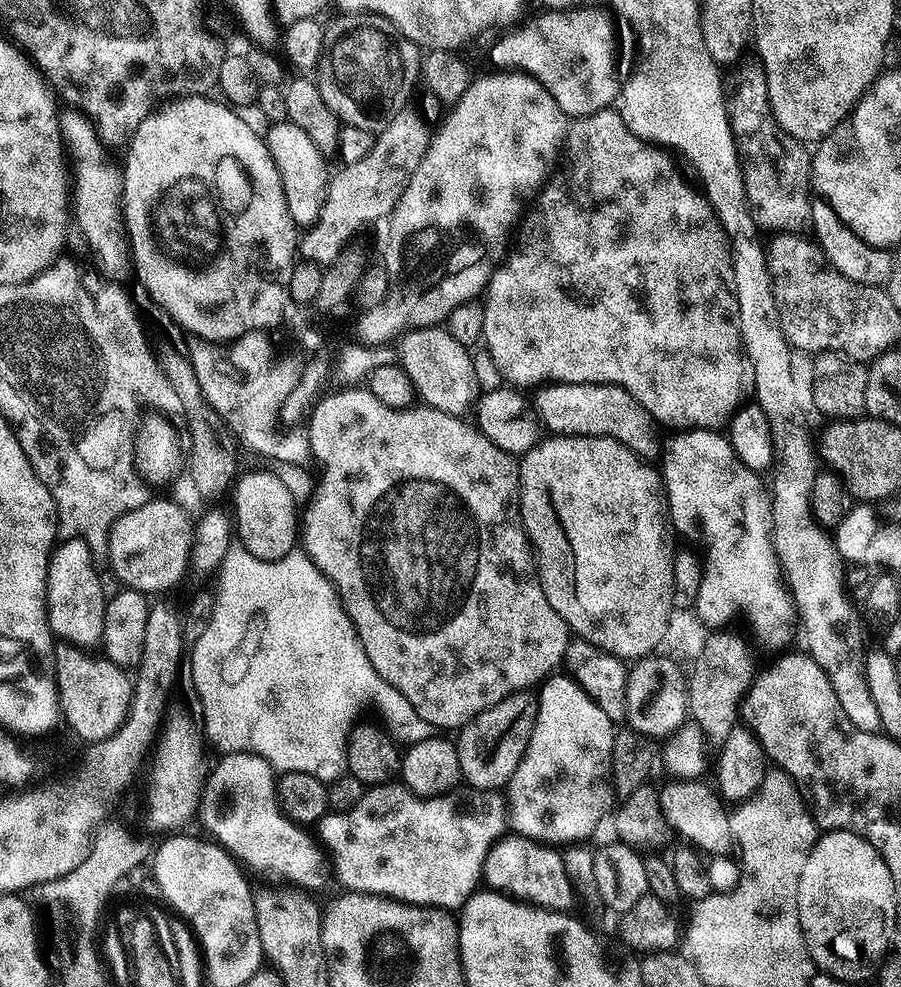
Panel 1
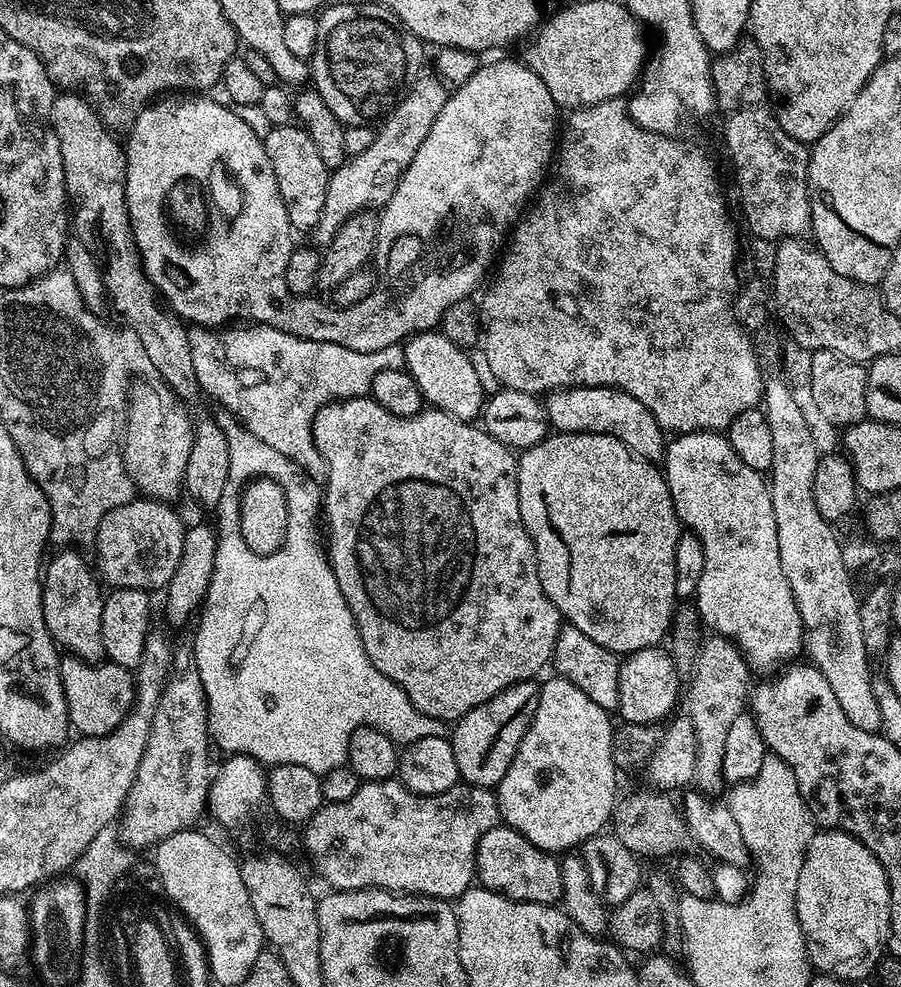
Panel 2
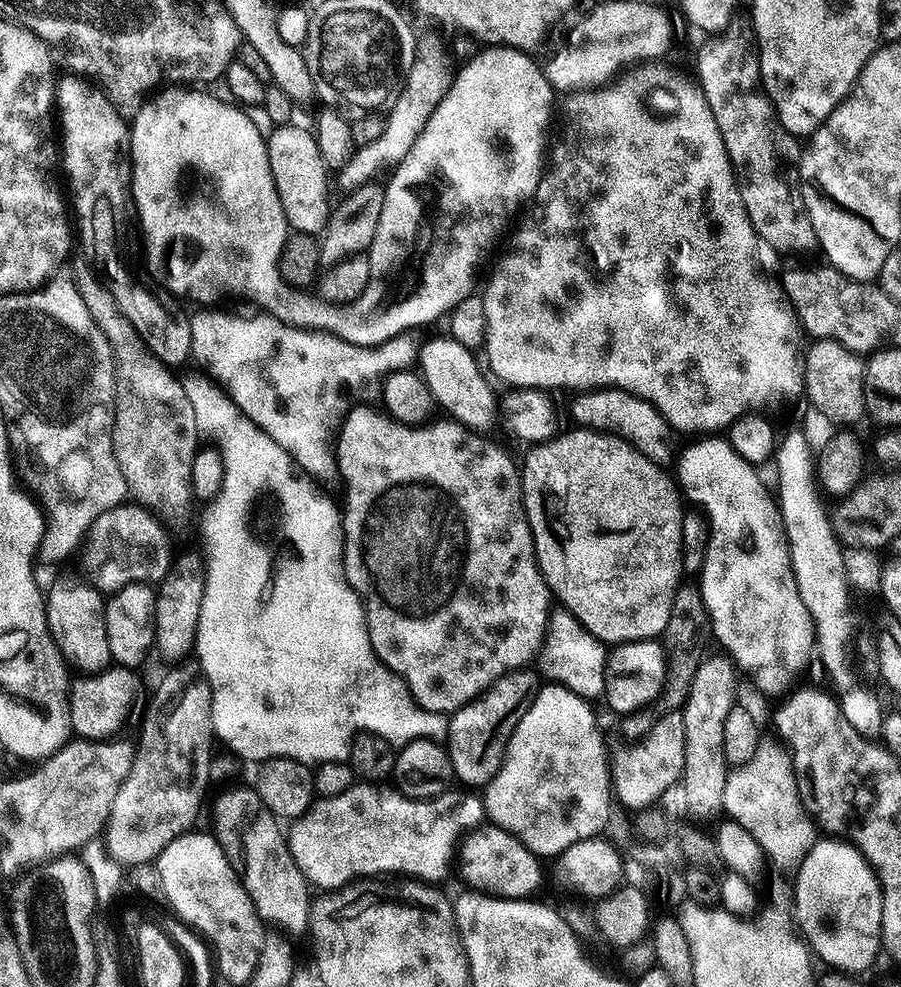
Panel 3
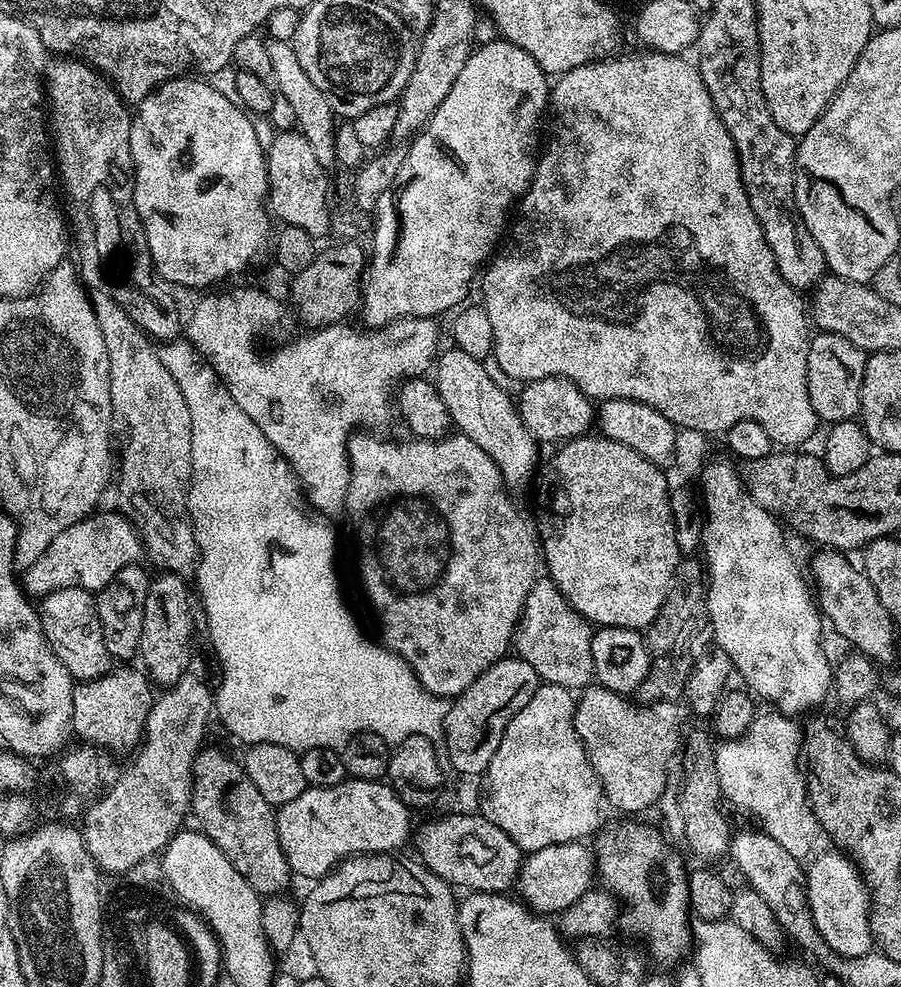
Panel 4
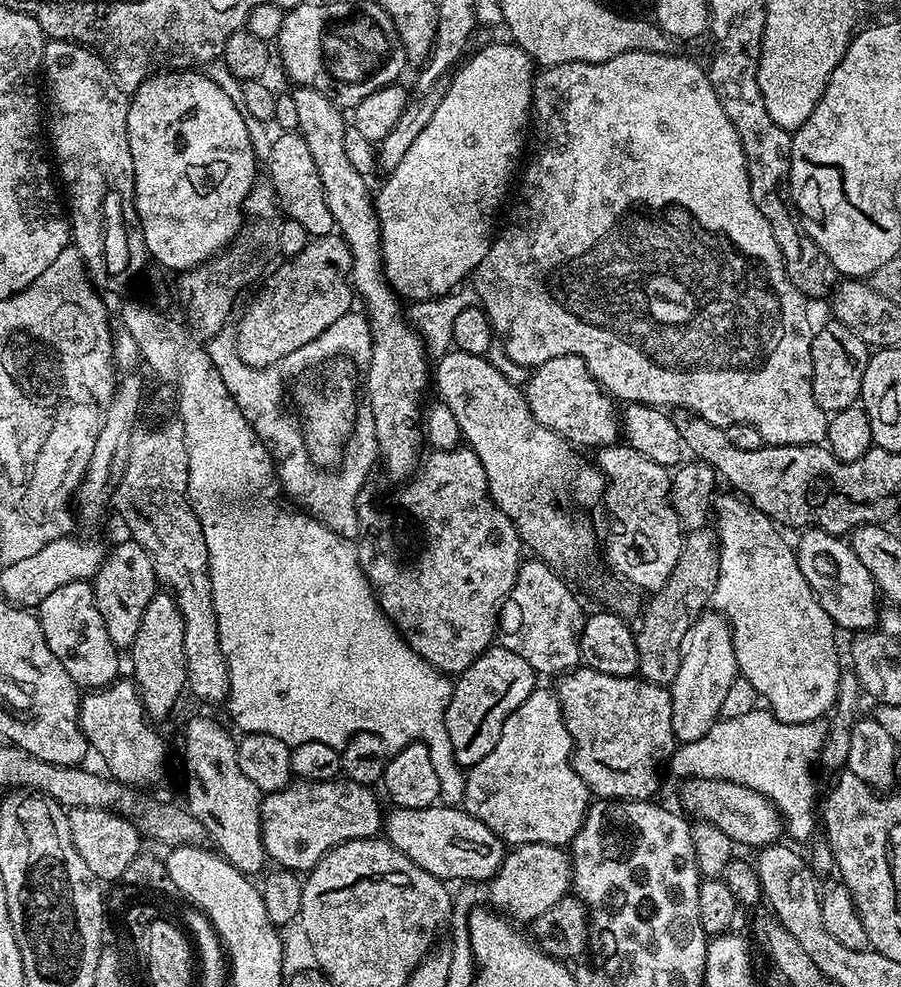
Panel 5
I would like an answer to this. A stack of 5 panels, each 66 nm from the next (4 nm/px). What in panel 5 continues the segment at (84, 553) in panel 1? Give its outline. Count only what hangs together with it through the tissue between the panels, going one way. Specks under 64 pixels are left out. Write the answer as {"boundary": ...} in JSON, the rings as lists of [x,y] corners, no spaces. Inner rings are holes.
{"boundary":[[[89,581],[66,582],[66,586],[58,586],[58,590],[54,590],[54,594],[47,596],[40,604],[38,619],[46,646],[50,646],[54,658],[62,662],[77,689],[105,688],[121,675],[121,653],[110,634],[106,634],[106,622],[98,610],[96,589]]]}

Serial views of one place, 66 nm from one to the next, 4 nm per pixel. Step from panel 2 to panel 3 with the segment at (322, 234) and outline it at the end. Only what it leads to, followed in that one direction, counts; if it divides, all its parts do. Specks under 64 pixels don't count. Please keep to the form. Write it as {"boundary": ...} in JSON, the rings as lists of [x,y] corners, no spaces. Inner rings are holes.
{"boundary":[[[428,32],[425,36],[417,35],[414,66],[410,66],[410,74],[406,78],[404,89],[390,105],[378,142],[359,145],[345,162],[344,167],[339,169],[338,176],[345,184],[345,189],[353,190],[360,184],[375,181],[380,176],[379,172],[387,173],[395,169],[396,165],[402,162],[402,158],[410,154],[410,146],[418,142],[418,134],[422,134],[426,122],[430,122],[430,114],[434,114],[434,110],[438,110],[438,102],[446,98],[453,75],[454,64],[452,68],[452,56],[448,53],[447,42],[436,32]]]}

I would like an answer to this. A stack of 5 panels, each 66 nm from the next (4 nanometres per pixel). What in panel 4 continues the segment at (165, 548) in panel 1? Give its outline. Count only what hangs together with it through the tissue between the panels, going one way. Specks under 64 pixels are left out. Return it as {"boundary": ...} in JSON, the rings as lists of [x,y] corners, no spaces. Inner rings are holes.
{"boundary":[[[100,510],[79,520],[50,542],[46,554],[23,569],[22,587],[32,598],[43,598],[63,588],[81,588],[99,594],[123,568],[133,567],[145,552],[139,531],[127,515]]]}

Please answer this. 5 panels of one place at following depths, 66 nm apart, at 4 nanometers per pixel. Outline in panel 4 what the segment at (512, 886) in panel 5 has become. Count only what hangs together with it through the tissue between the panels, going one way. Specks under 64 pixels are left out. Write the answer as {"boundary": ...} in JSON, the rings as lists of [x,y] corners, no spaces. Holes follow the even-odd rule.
{"boundary":[[[577,842],[575,844],[559,844],[558,846],[546,846],[537,852],[527,853],[526,859],[520,865],[518,877],[519,899],[527,907],[537,914],[559,914],[566,911],[578,898],[582,898],[593,887],[594,884],[594,852],[587,843]]]}

